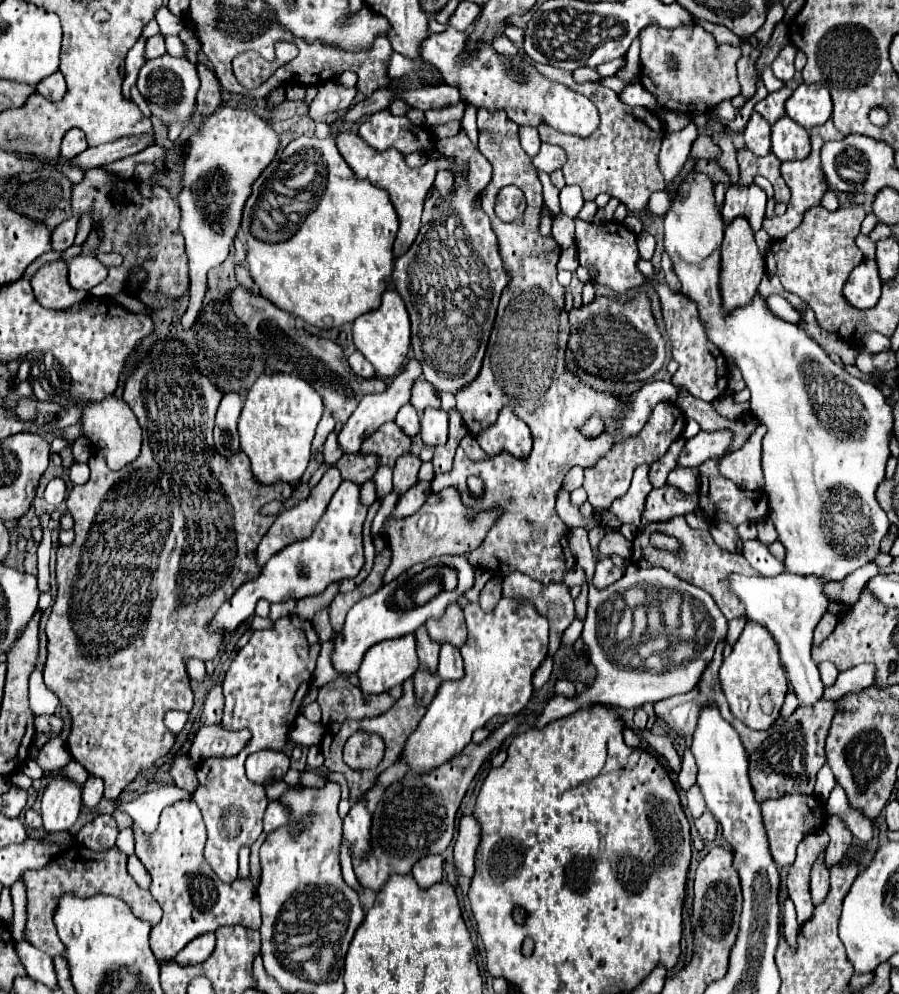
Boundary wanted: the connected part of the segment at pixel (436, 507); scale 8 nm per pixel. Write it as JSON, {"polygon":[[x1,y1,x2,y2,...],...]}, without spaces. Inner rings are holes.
{"polygon":[[446,487,438,493,430,493,426,503,410,517,406,519,392,519,388,517,384,521,388,541,392,547,392,563,386,571,384,583,396,579,400,573,410,569,412,565,426,561,434,555,446,555,446,553,470,553,474,551,490,531,492,523,496,523,496,517,500,515,498,509,486,509,478,511,474,517,466,517,468,507,462,503,462,495,456,487]]}

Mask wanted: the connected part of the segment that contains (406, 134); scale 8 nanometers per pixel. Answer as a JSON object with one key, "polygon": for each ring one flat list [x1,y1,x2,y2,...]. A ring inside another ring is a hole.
{"polygon":[[390,109,366,117,360,125,360,137,376,151,396,147,400,153,426,153,436,143,430,129,414,125,408,117,396,117]]}

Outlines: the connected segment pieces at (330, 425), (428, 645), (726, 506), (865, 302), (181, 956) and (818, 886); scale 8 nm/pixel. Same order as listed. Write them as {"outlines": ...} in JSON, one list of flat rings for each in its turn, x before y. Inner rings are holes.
{"outlines":[[[324,410,323,416,317,426,316,434,312,442,312,458,316,459,320,449,324,445,326,438,330,432,336,427,336,422,332,417,332,413]],[[418,629,416,631,416,641,418,641,418,659,420,659,420,667,430,671,430,673,436,673,438,669,438,655,440,655,440,645,430,641,426,629]],[[710,459,700,467,700,473,704,469,702,481,700,481,700,509,706,513,712,521,726,521,732,527,738,527,744,521,760,521,768,515,768,503,764,491,744,491,738,485,734,485,730,479,722,479,718,473,718,459]],[[864,259,854,271,850,273,848,283,844,285,844,297,850,305,858,309,874,307,880,299,880,285,882,279,878,275,878,267,874,259]],[[206,933,206,935,198,935,194,941,190,941,190,945,186,945,178,955,176,955,176,963,178,965,194,965,194,963,202,963,206,961,214,951,214,933]],[[822,855,818,857,818,861,812,867,810,893,812,893,812,903,814,905,820,905,828,895,828,869,820,861,822,861]]]}

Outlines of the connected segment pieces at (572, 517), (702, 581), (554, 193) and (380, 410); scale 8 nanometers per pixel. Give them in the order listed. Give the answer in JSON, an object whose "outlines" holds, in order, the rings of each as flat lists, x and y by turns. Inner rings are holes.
{"outlines":[[[564,489,558,491,558,499,562,499,562,501,556,501,556,511,558,511,560,519,562,519,568,527,584,527,584,529,592,529,592,527,596,527,596,525,600,523,600,519,596,521,596,517,592,517,590,521,588,521,588,519,582,519,578,507,574,507,574,505,570,503,570,495,568,495]],[[674,517,670,521,664,521,664,523,650,523,646,525,644,529,638,531,638,535,634,537,632,541,632,557,630,561,638,567,654,567,654,565,660,565,660,567,666,567,668,571,672,571,676,577,688,581,688,583,694,583,696,587,702,587,704,591,708,591,714,601,718,603,718,607,722,609,722,613,728,617,728,619,734,619,738,615,744,615,744,605,734,599,734,593,730,593,730,587,726,585,726,575,730,571,740,571,740,567,748,567,748,575,756,575,756,571,748,565,748,561,744,559,744,555,738,555,738,553,728,553,724,549,720,549,710,531,698,531,698,529,692,529,688,527,688,523,684,521,684,517],[652,531,662,531,662,533,668,533,672,537,678,537,682,543,684,543,684,551,680,555,672,555,668,551,658,551,654,549,650,543,648,543,648,537]],[[537,171,537,175,543,186,544,204,556,216,560,213,559,190,552,184,549,174]],[[412,359,404,371,400,375,396,375,396,379,388,385,388,389,384,393,378,393,378,395,366,395,360,405,356,407,356,411,350,415,350,419,346,421,346,425,340,427,340,433,338,433,338,441,342,445,342,449,346,453,358,453,360,449,360,443,364,441,364,437,368,437,370,433,374,433,380,425,388,423,388,421,394,421,396,419,396,413,402,405,406,405,410,401,410,389,412,389,412,383,422,377,422,365,418,365,420,361]]]}

